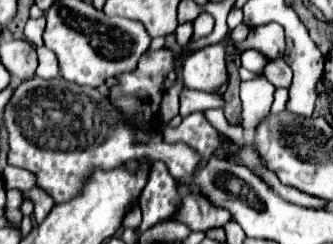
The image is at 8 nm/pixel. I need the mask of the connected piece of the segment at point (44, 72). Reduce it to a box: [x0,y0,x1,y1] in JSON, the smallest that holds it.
[36,46,60,80]

